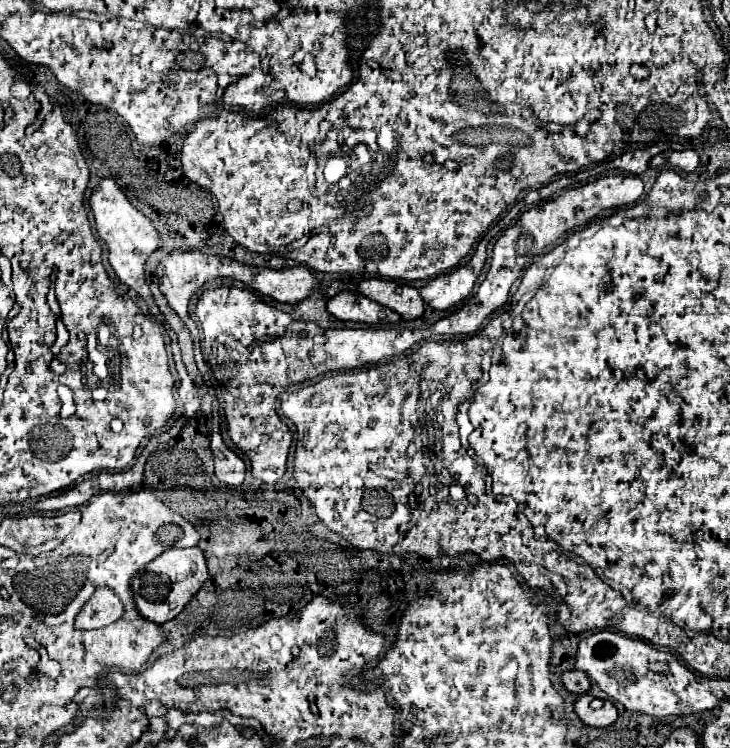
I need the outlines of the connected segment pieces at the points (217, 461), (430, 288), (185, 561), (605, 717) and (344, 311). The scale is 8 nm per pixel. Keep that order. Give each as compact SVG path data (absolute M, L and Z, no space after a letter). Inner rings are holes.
M214 429L212 433L212 441L210 441L210 449L214 453L214 467L216 467L216 477L228 485L240 485L244 481L244 473L246 473L246 465L244 461L230 449L226 447L226 443L222 441L220 429Z
M480 243L468 265L458 267L450 273L442 273L436 279L428 281L420 289L422 299L436 311L446 311L458 305L472 293L474 283L484 267L484 261L486 261L486 243Z
M170 547L162 555L158 555L148 565L146 571L134 577L132 593L136 607L144 619L152 619L154 623L162 625L166 621L176 619L182 613L182 609L190 603L190 599L198 593L198 589L204 585L206 579L208 579L208 569L200 547L192 547L192 549Z
M580 695L576 701L578 717L590 727L608 727L618 719L618 711L612 701L596 699L592 695Z
M340 291L332 299L328 299L328 311L342 321L354 321L354 323L398 323L400 315L392 309L386 309L370 299L366 299L360 293L352 291Z

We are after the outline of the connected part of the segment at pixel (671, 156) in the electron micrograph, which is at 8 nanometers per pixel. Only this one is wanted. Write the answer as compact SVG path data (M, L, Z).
M684 149L684 151L668 151L668 161L670 165L682 169L684 173L694 173L698 167L698 153L692 149Z

